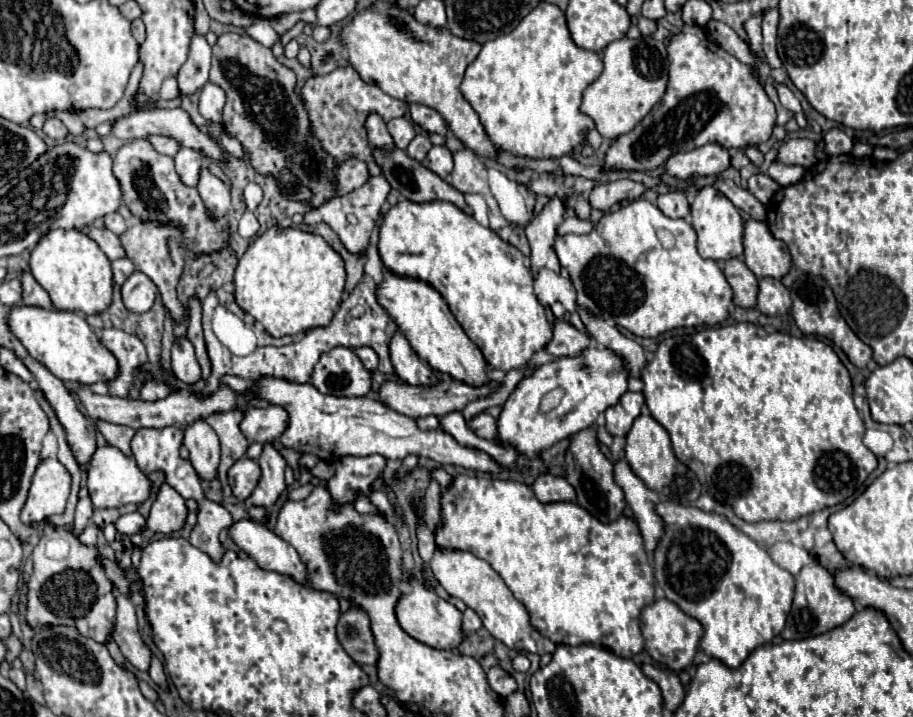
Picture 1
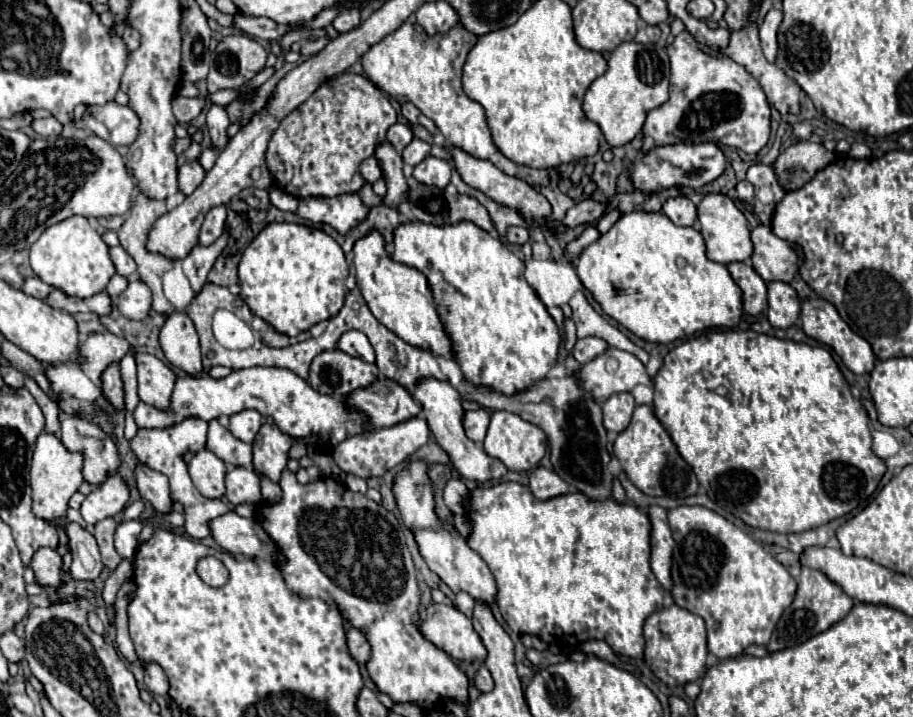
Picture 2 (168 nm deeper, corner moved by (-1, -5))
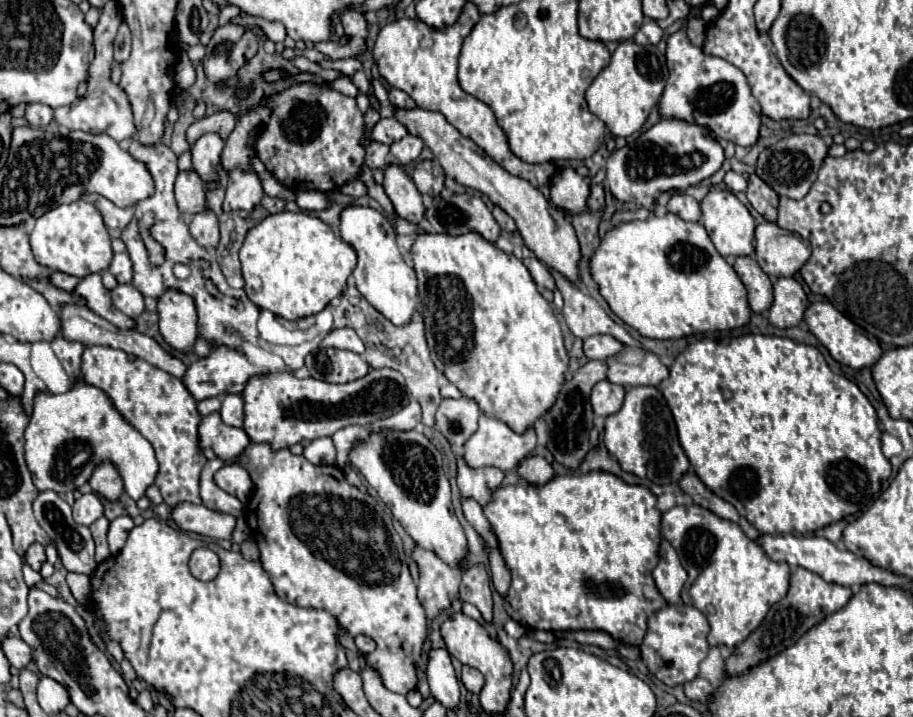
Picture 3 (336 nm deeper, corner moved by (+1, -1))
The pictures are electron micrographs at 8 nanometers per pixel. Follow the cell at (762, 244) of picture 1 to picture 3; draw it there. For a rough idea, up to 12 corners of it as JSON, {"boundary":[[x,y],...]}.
{"boundary":[[775,223],[755,227],[755,259],[793,277],[811,249]]}

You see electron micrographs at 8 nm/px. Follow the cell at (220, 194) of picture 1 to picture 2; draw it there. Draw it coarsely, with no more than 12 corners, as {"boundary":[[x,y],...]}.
{"boundary":[[227,207],[209,209],[199,243],[211,245],[221,235]]}

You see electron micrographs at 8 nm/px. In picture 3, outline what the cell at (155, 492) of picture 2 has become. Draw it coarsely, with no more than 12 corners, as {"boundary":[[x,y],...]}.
{"boundary":[[93,385],[39,395],[25,459],[67,493],[111,461],[131,499],[159,463]]}

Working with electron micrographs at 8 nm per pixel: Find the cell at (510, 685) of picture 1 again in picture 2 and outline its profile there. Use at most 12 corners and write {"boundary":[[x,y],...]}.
{"boundary":[[485,667],[477,669],[473,683],[481,693],[493,689],[493,677]]}

